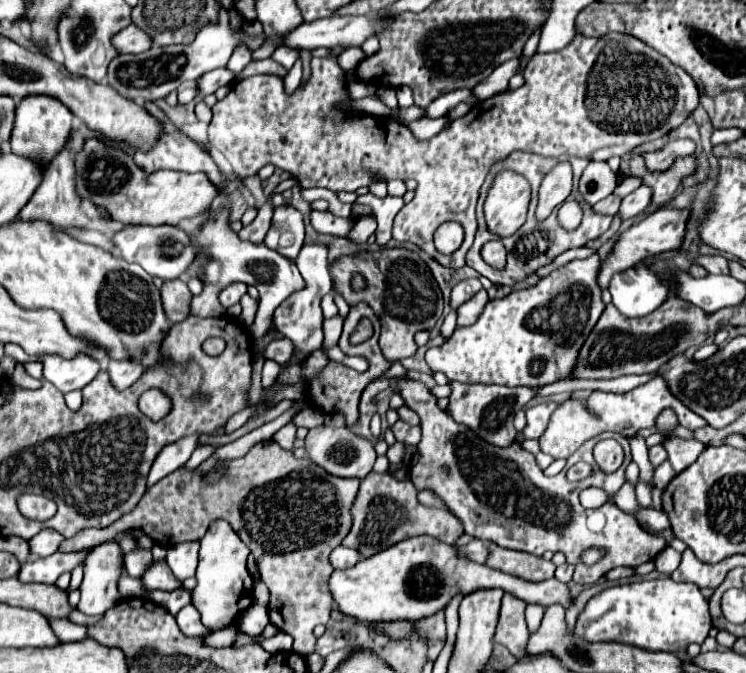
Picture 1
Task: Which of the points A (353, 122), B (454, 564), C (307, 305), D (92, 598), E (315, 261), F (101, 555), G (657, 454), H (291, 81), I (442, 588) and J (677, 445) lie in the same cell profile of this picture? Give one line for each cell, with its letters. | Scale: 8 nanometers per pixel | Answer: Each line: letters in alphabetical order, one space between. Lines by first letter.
A
B I
C E
D F
G
H
J

